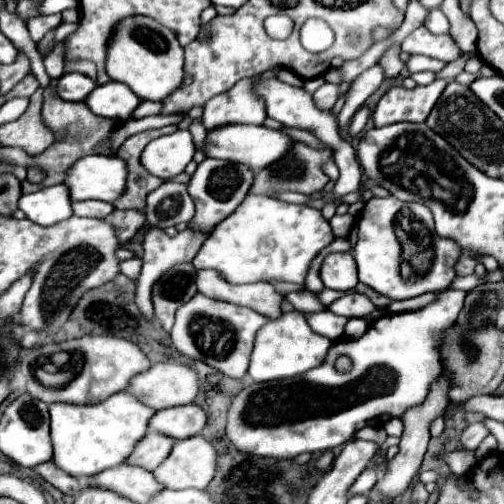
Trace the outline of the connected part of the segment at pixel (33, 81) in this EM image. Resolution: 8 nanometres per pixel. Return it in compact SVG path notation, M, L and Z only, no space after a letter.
M33 74L25 76L14 89L18 89L18 97L31 97L33 93L40 87L39 82Z

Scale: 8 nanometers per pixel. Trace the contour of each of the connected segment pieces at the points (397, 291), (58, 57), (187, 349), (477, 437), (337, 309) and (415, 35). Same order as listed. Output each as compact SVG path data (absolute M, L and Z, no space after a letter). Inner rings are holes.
M373 197L365 203L357 221L357 243L353 247L353 257L359 267L359 283L371 287L373 291L389 299L409 299L423 293L445 291L455 279L455 261L461 257L457 241L435 237L433 217L425 205L403 203L395 197ZM409 209L409 213L399 213ZM399 231L415 233L415 245L397 243Z
M57 43L53 47L53 51L45 57L45 69L51 69L55 73L51 73L51 77L61 77L63 75L63 43Z
M197 293L175 313L171 339L173 345L183 355L207 363L209 367L221 371L225 377L243 379L249 369L249 357L253 351L255 333L261 329L263 323L267 323L267 317L255 313L253 309L225 303L225 301L215 301Z
M479 421L479 423L469 425L469 427L463 431L461 443L463 443L463 447L467 447L467 449L475 449L487 435L489 435L489 429L485 427L485 423Z
M345 295L337 301L333 301L329 305L329 311L333 311L335 315L341 315L341 317L367 317L367 315L373 315L379 311L379 307L375 307L365 295Z
M424 25L413 31L403 41L401 49L411 55L421 53L421 55L441 59L447 63L457 59L457 55L461 55L461 49L453 43L453 39L449 35L433 35Z

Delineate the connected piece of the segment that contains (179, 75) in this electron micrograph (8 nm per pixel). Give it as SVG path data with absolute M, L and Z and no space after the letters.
M143 15L125 17L123 21L119 21L119 25L115 25L113 39L107 45L105 69L113 81L129 85L129 89L139 99L161 101L169 93L173 93L185 77L183 47L179 45L175 33L171 29L165 29L155 19Z

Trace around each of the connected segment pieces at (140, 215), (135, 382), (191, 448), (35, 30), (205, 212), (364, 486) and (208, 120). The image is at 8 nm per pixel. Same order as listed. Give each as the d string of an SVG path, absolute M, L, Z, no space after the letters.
M115 209L107 221L119 229L117 231L117 237L119 237L119 243L125 245L127 241L131 241L131 237L145 225L145 211L137 211L137 209L127 209L127 211L119 211Z
M157 363L147 369L147 373L135 375L127 391L145 405L151 405L151 409L159 411L191 403L199 391L199 379L187 365Z
M199 435L177 441L163 465L153 471L165 489L205 489L215 475L215 449Z
M61 14L40 15L27 21L27 29L29 29L31 39L33 39L35 43L39 43L48 31L58 27L61 22Z
M205 157L189 181L189 195L195 201L195 209L197 209L195 217L189 223L189 229L211 233L213 227L217 227L223 219L227 219L237 209L237 205L249 193L251 185L253 185L253 171L247 165Z
M369 465L361 475L359 475L359 479L351 485L351 489L349 489L349 495L357 495L357 493L363 493L363 495L367 495L371 489L373 489L373 485L377 483L377 479L379 479L379 475L377 475L377 469L373 467L373 465Z
M243 79L235 83L227 93L221 93L207 101L207 105L203 107L203 125L207 131L237 123L263 125L263 121L267 119L265 105L257 97L251 97L251 83L253 81Z

